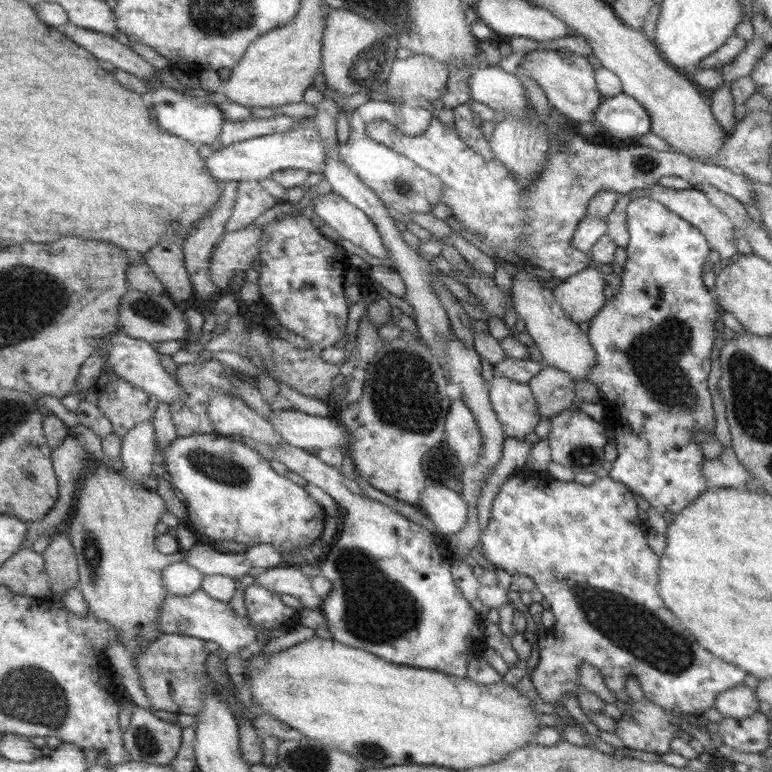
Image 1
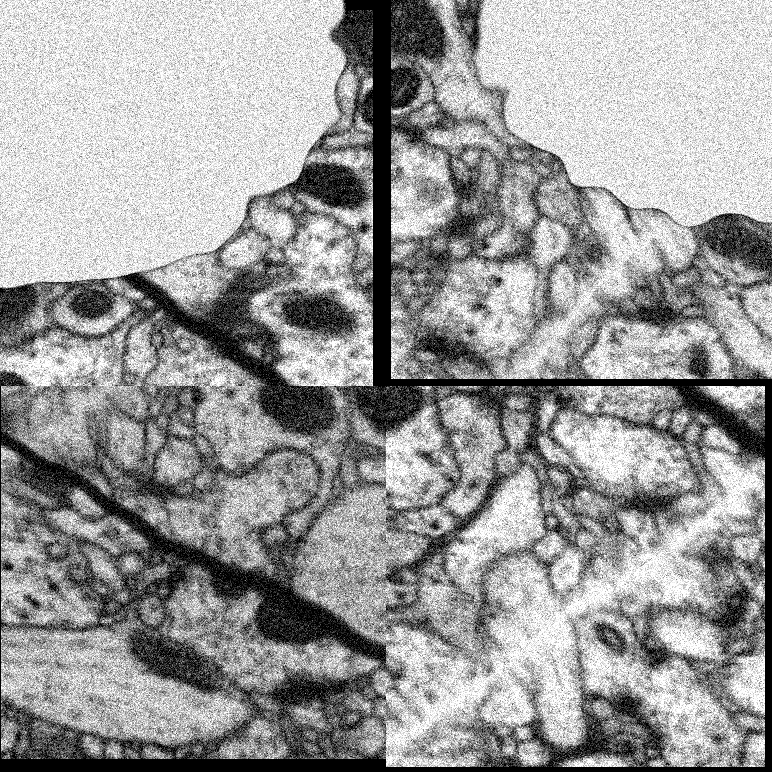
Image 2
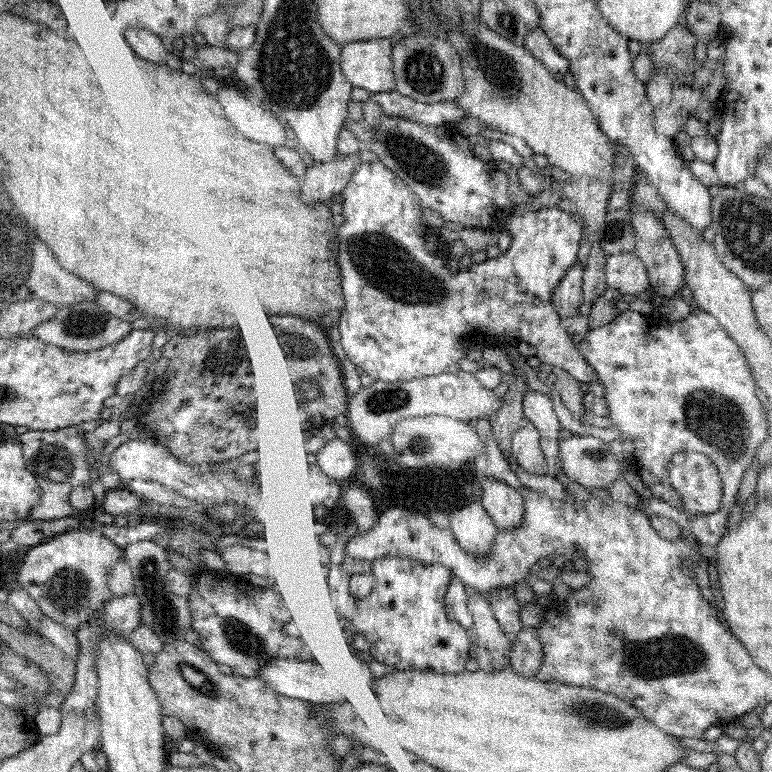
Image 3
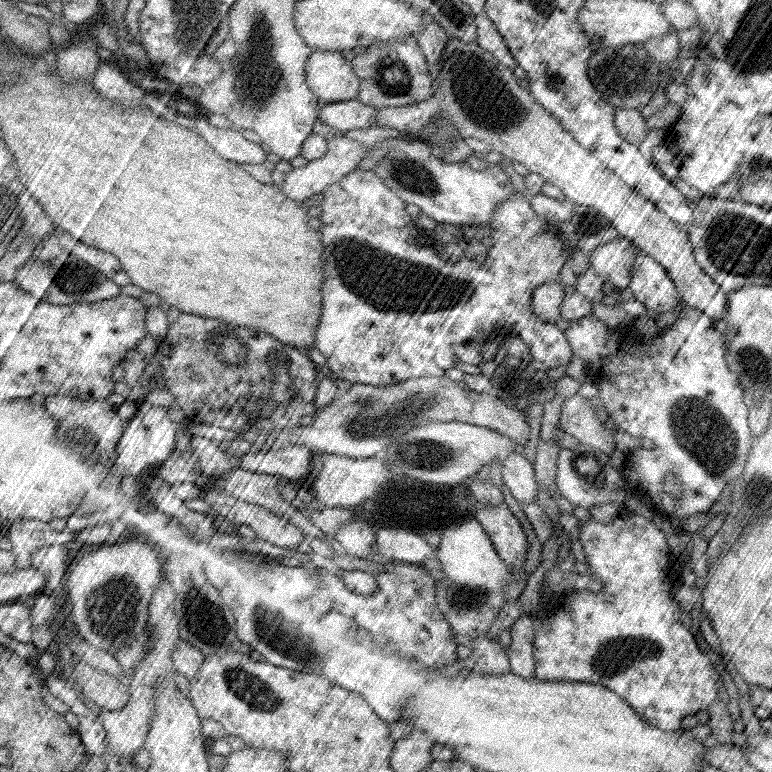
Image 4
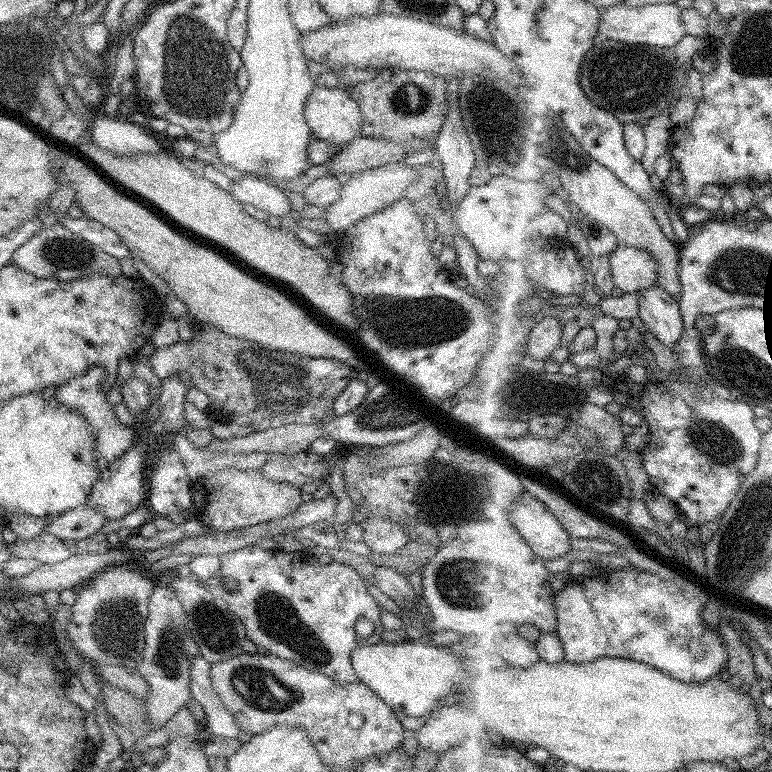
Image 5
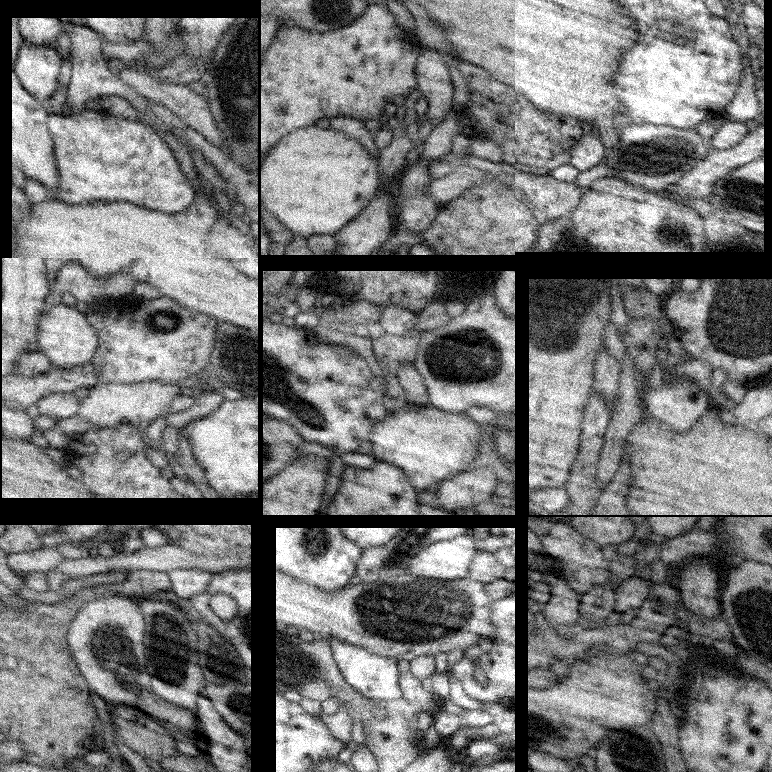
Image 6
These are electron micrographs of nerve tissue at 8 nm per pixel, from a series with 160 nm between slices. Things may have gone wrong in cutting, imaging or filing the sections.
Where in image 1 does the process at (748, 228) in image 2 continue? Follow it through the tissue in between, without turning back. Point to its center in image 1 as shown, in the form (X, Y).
(691, 205)

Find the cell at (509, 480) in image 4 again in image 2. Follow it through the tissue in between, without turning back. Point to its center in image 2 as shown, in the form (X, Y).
(126, 438)

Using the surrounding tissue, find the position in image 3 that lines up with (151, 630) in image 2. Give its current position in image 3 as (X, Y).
(521, 670)

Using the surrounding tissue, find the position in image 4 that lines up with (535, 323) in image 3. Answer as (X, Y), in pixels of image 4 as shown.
(519, 320)

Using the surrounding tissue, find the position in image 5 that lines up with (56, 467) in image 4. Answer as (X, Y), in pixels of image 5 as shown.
(48, 480)

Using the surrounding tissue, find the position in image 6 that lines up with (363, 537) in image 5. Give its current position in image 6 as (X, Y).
(360, 311)

